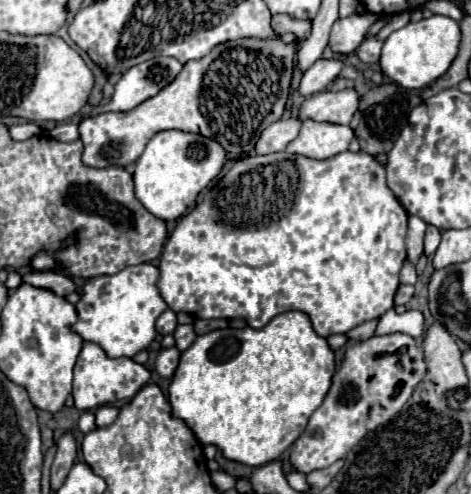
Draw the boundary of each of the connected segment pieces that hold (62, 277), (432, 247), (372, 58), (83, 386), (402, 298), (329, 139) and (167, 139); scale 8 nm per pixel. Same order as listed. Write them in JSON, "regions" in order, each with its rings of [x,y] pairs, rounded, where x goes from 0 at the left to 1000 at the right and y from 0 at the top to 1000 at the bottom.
{"regions":[[[[89,547],[89,551],[55,551],[51,559],[47,559],[47,567],[55,571],[55,575],[68,575],[68,579],[89,579],[89,583],[106,583],[110,591],[119,591],[119,595],[127,595],[127,599],[144,599],[144,595],[153,595],[157,587],[161,587],[161,575],[157,575],[157,567],[144,559],[144,555],[123,555],[123,551],[98,551],[98,547]]],[[[909,457],[909,466],[904,466],[904,486],[900,486],[900,514],[904,514],[904,518],[917,518],[917,514],[926,510],[930,494],[934,494],[934,470],[930,470],[930,462]]],[[[781,73],[756,101],[764,126],[773,130],[798,130],[807,117],[807,97],[811,97],[811,81],[803,81],[798,73]]],[[[183,692],[166,733],[157,741],[157,822],[166,830],[204,830],[212,822],[234,822],[234,818],[255,818],[263,810],[276,810],[318,765],[318,753],[289,737],[276,725],[229,725],[221,717],[221,709],[200,696],[200,692]]],[[[849,575],[837,601],[837,617],[860,617],[877,601],[879,591],[879,579]]],[[[645,243],[633,279],[620,283],[607,304],[620,312],[688,324],[722,308],[735,308],[747,279],[752,279],[752,267],[743,263],[743,255]]],[[[386,263],[335,267],[289,324],[285,340],[285,381],[289,401],[331,437],[352,449],[382,441],[399,429],[425,393],[471,344],[480,328],[476,300],[446,279],[425,271],[403,271]]]]}

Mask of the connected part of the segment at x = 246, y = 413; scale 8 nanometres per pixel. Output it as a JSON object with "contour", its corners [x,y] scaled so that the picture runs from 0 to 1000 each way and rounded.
{"contour":[[[607,632],[607,636],[594,636],[586,644],[577,644],[561,664],[552,668],[539,668],[539,664],[514,664],[514,668],[497,668],[497,664],[480,664],[480,668],[450,668],[442,676],[429,676],[412,688],[408,704],[391,709],[386,713],[386,725],[382,725],[382,737],[365,761],[365,773],[361,773],[361,785],[357,785],[357,814],[365,822],[365,842],[391,850],[399,858],[399,866],[412,874],[412,883],[420,887],[425,899],[433,903],[459,903],[484,931],[497,931],[497,935],[510,935],[510,939],[522,939],[522,943],[561,943],[569,935],[582,935],[586,927],[594,927],[620,899],[624,891],[645,874],[650,858],[654,858],[654,846],[662,842],[662,834],[684,818],[696,785],[701,785],[701,765],[713,749],[713,737],[709,737],[709,713],[696,704],[692,688],[679,684],[667,668],[662,668],[662,656],[654,648],[650,636],[641,632]]]}

